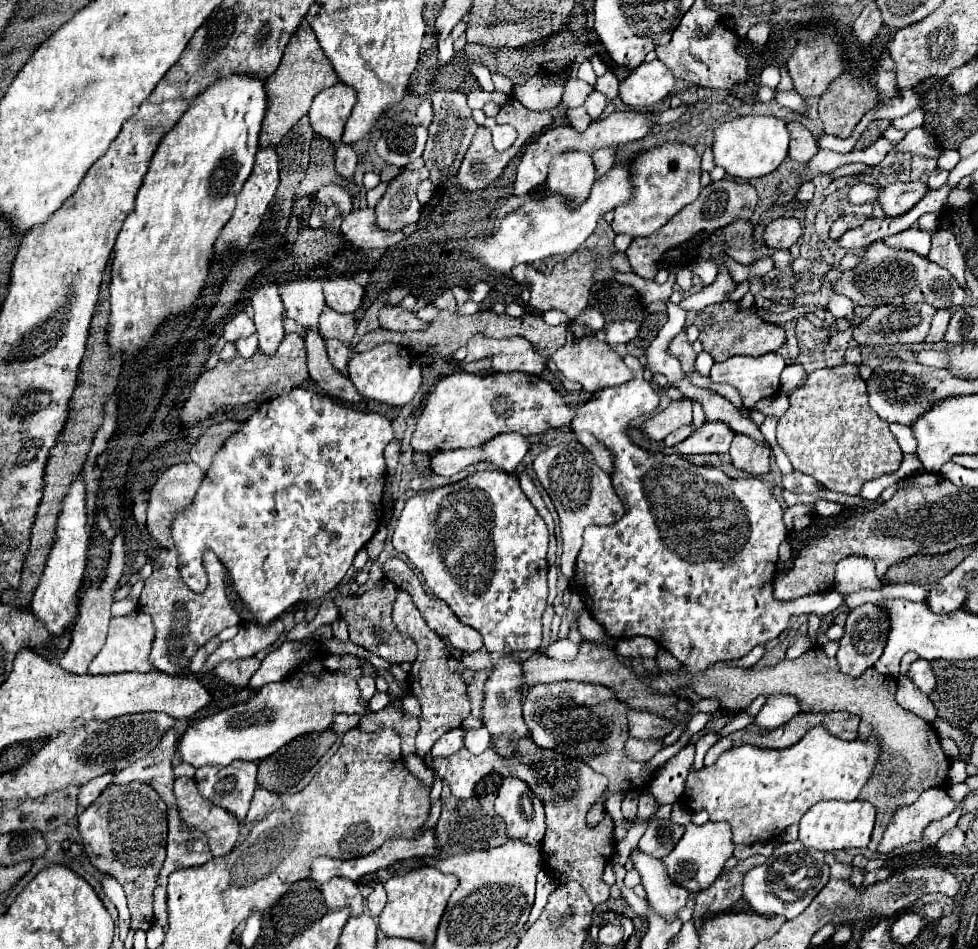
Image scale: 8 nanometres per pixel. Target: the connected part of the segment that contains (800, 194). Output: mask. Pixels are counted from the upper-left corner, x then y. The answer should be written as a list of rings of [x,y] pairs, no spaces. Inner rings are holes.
[[[806,182],[806,184],[802,184],[800,188],[798,188],[798,192],[794,194],[794,202],[800,202],[800,204],[810,204],[810,200],[812,200],[812,196],[814,196],[814,184],[812,182]]]

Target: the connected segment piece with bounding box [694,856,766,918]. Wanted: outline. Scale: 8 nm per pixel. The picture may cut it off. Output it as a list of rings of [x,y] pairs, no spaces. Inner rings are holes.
[[[752,856],[748,860],[740,860],[734,868],[734,872],[730,874],[720,874],[718,880],[702,890],[694,900],[694,916],[704,916],[704,914],[718,914],[718,912],[724,912],[728,910],[734,902],[740,900],[742,896],[742,876],[754,868],[754,866],[760,866],[764,864],[766,858],[764,856]]]

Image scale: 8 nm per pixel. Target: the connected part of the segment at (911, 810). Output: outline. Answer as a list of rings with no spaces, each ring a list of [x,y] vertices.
[[[944,788],[924,790],[912,806],[900,808],[886,828],[886,834],[878,846],[878,854],[888,854],[910,842],[922,840],[924,828],[930,822],[942,820],[956,808],[956,802],[946,794]]]

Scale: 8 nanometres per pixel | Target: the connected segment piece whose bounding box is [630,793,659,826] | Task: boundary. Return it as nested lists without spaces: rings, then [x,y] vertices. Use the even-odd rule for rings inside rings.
[[[651,793],[641,794],[639,797],[639,806],[636,818],[630,822],[630,826],[636,822],[636,820],[648,820],[656,813],[659,805],[657,804],[654,796]]]

